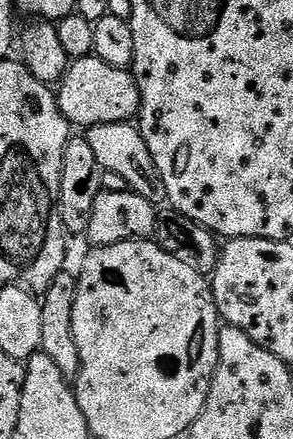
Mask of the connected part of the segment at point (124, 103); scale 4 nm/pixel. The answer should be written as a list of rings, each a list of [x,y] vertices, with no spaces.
[[[96,57],[73,60],[62,82],[57,84],[58,108],[75,128],[89,129],[109,123],[128,123],[140,109],[140,89],[125,67],[113,67]]]

